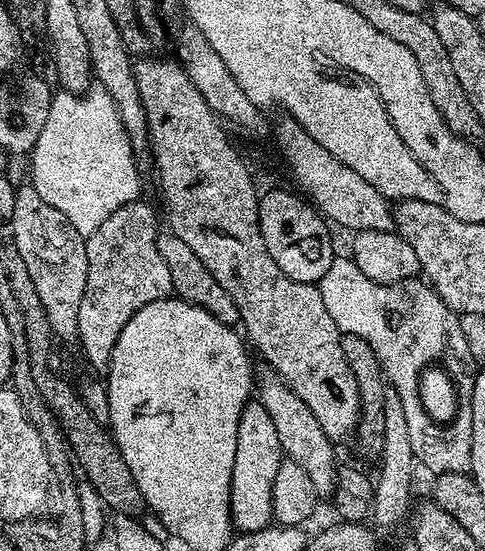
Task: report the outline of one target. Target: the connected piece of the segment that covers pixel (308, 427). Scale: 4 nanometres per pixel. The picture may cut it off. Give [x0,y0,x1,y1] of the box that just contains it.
[254,363,338,498]

